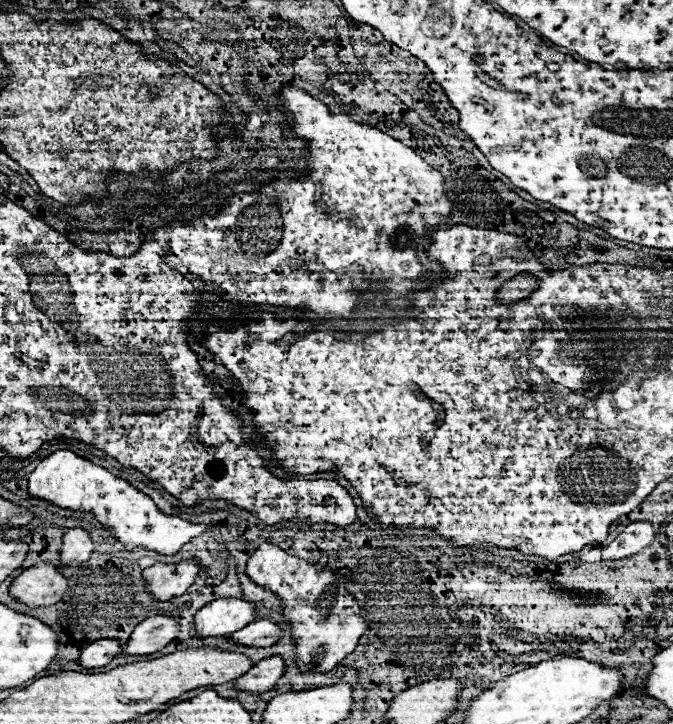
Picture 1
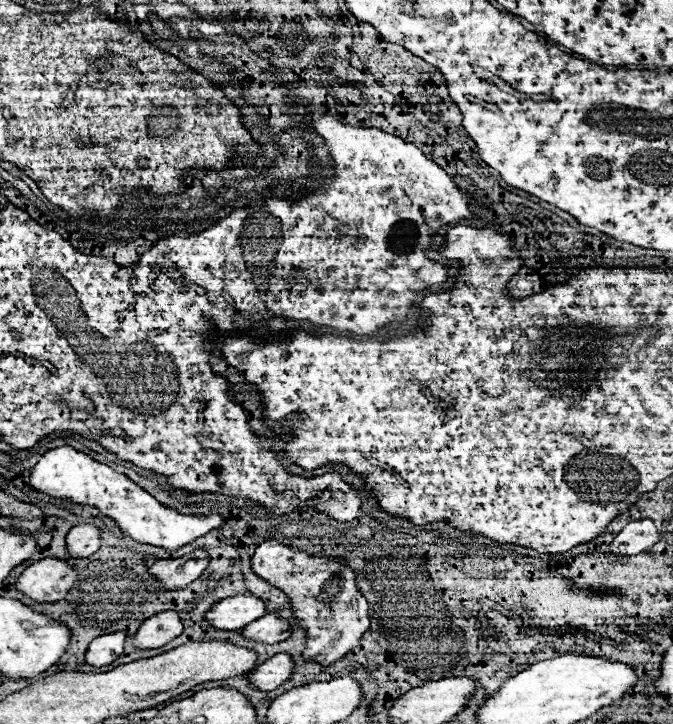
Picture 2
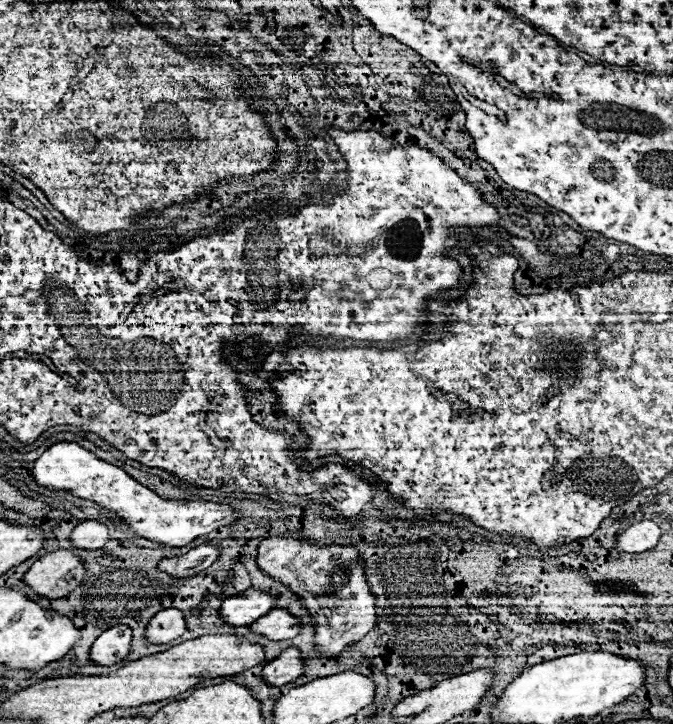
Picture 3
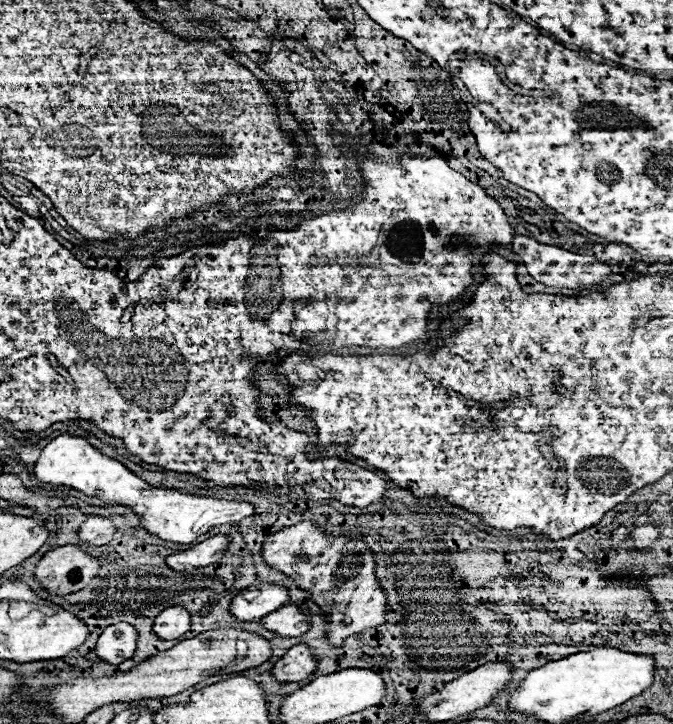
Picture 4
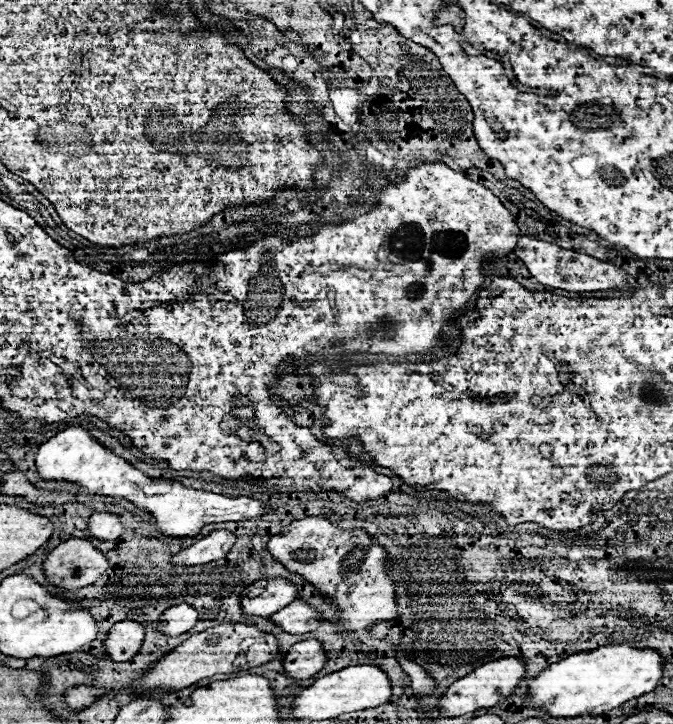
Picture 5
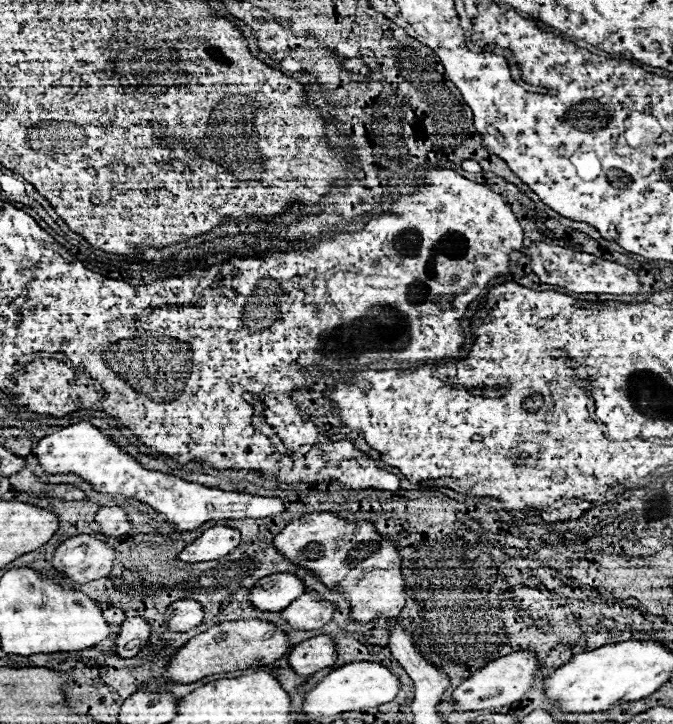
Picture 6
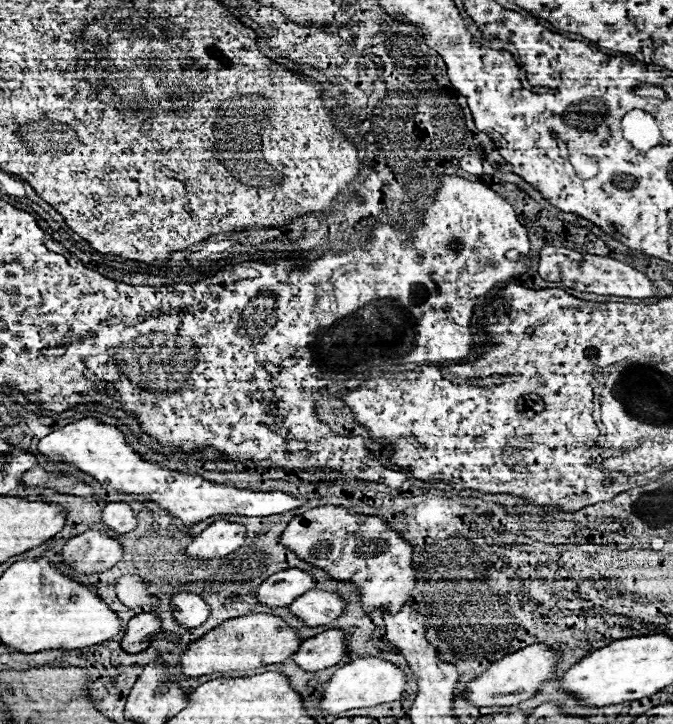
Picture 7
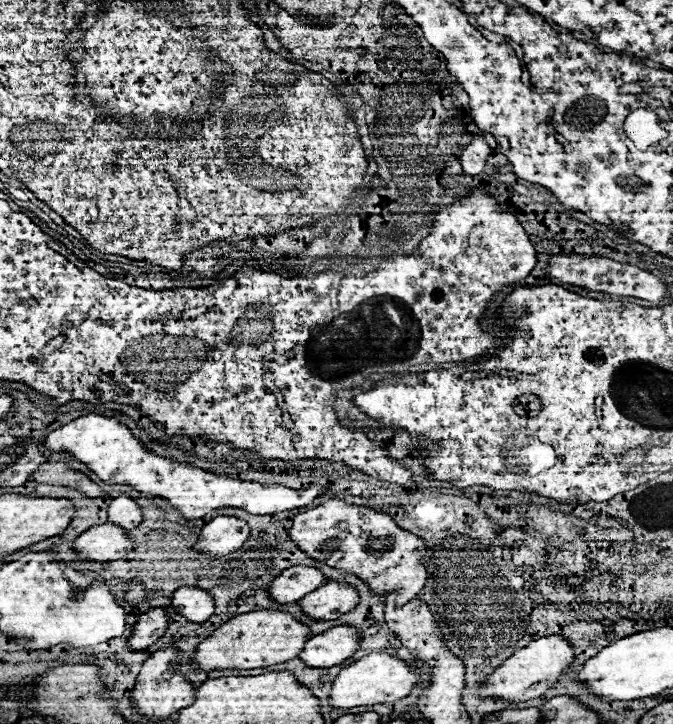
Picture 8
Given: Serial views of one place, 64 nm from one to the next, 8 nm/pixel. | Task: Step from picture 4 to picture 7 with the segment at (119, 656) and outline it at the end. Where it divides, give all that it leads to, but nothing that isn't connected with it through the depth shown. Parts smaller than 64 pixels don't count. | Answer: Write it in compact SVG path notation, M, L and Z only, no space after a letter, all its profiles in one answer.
M142 612L128 620L122 650L128 654L142 652L150 646L152 638L160 632L160 618L154 612Z

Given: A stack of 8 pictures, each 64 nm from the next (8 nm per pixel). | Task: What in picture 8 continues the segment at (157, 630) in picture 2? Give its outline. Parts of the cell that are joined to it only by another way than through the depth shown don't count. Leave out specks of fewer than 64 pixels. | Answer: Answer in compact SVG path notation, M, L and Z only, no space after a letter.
M194 586L178 588L174 592L172 606L190 622L206 622L214 614L214 598L206 590Z

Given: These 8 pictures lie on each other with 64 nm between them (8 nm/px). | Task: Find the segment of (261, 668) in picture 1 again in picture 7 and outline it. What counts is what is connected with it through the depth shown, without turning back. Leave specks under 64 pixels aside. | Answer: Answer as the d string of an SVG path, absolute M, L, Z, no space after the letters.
M326 630L314 638L304 640L292 658L306 672L316 672L342 662L346 654L346 634L342 630Z

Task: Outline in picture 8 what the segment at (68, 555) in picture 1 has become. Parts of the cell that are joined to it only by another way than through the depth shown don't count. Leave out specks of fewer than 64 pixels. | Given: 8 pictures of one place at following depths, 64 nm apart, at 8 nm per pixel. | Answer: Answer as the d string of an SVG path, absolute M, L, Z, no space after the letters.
M126 492L120 494L110 502L108 508L108 522L118 524L126 530L136 528L142 522L142 508L136 504L134 498L130 498Z

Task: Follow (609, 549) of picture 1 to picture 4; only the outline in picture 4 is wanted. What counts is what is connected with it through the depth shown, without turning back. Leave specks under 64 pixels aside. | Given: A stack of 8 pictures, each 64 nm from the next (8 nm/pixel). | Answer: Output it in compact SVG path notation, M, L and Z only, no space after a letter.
M642 526L636 528L628 540L630 548L648 548L656 542L656 528L654 526Z

